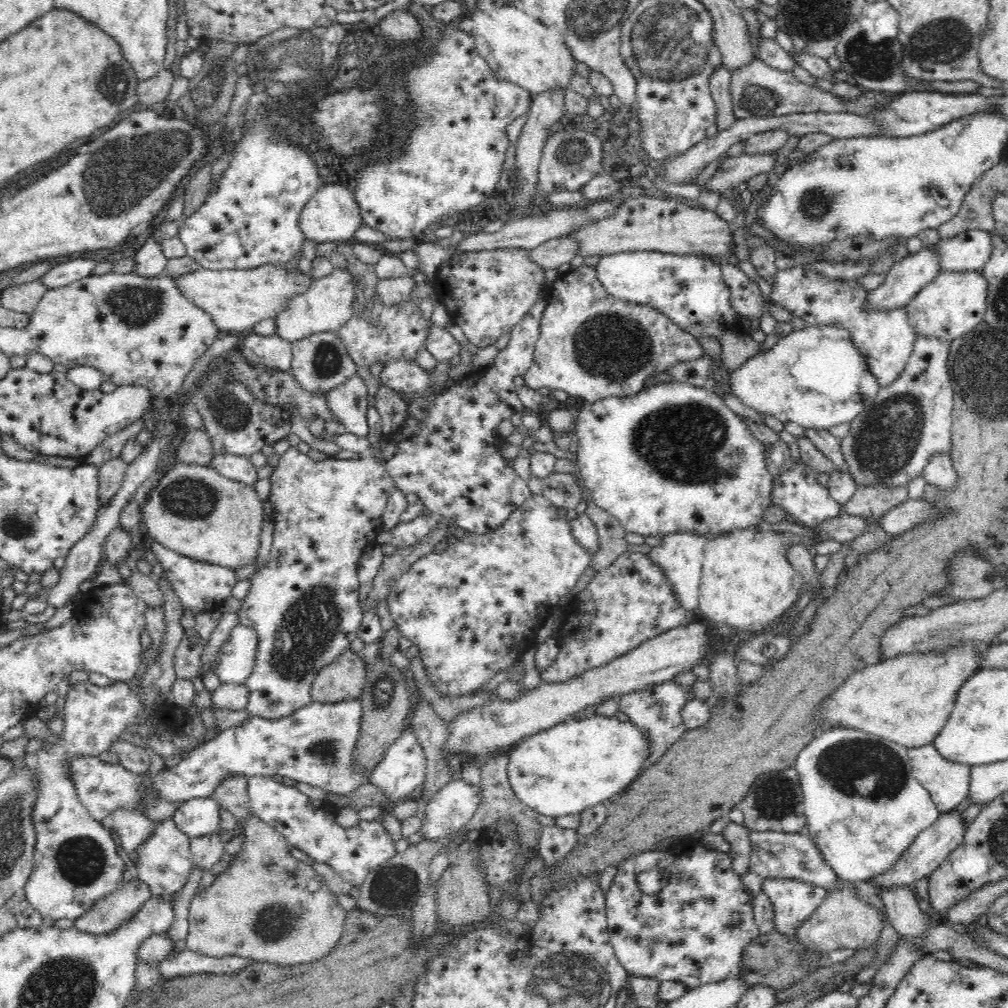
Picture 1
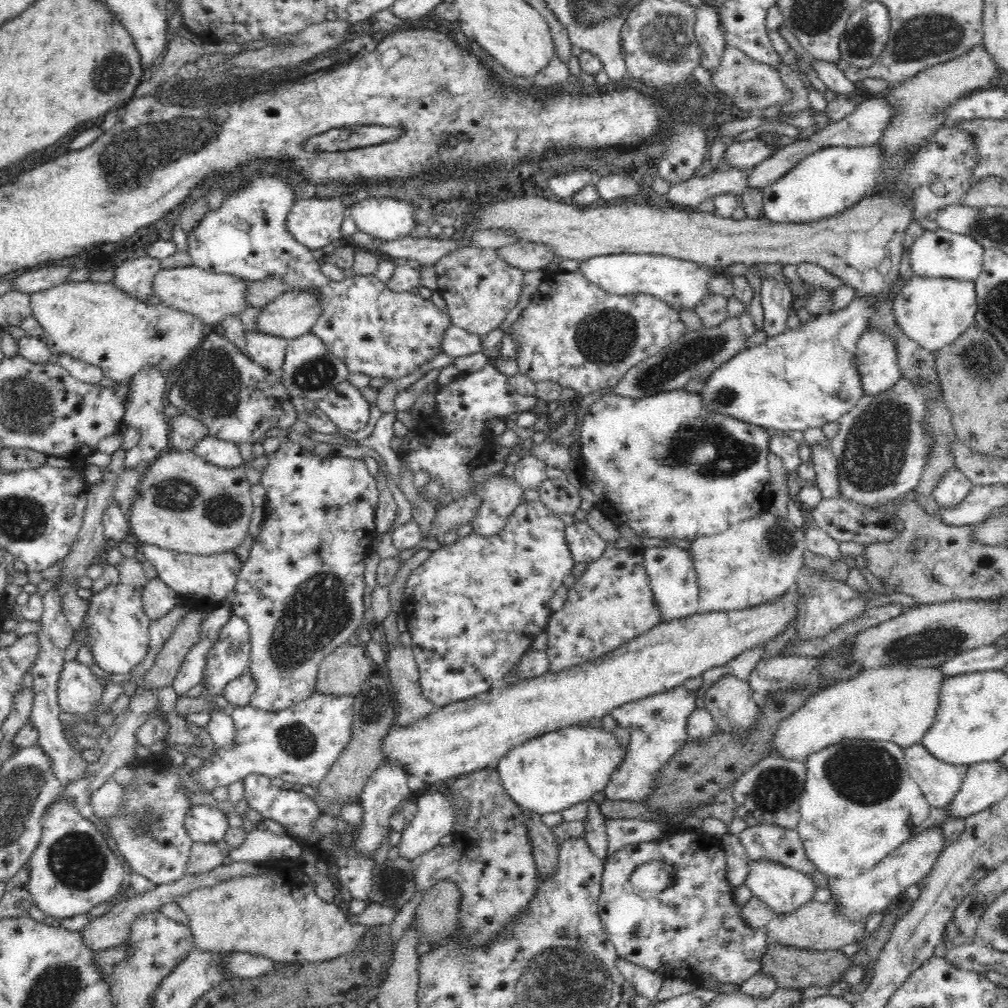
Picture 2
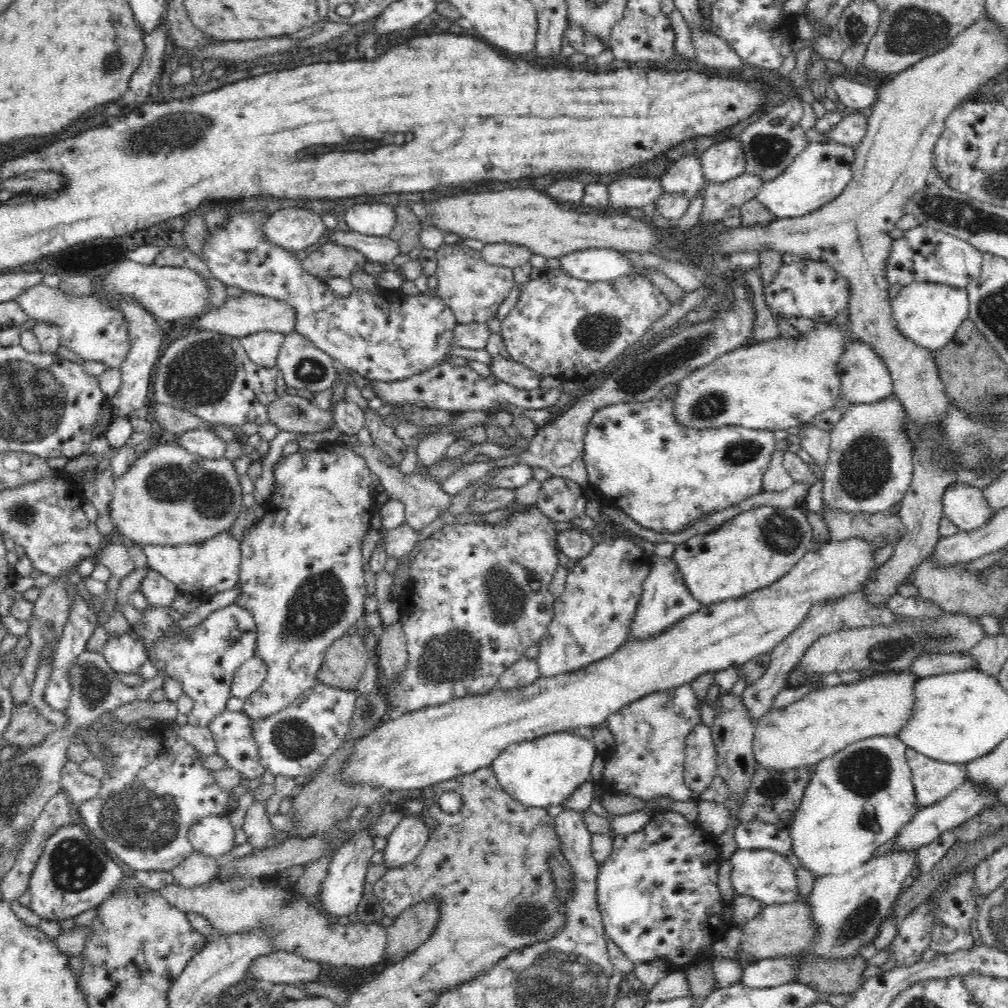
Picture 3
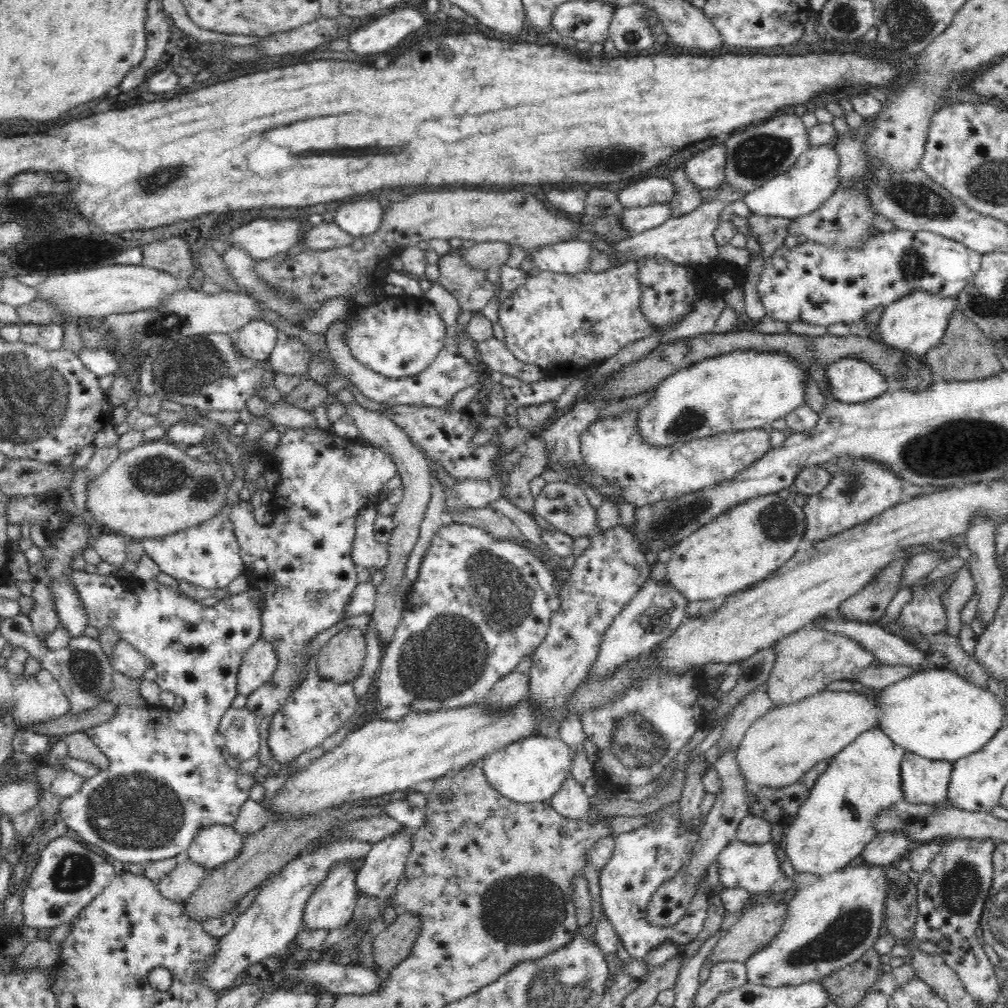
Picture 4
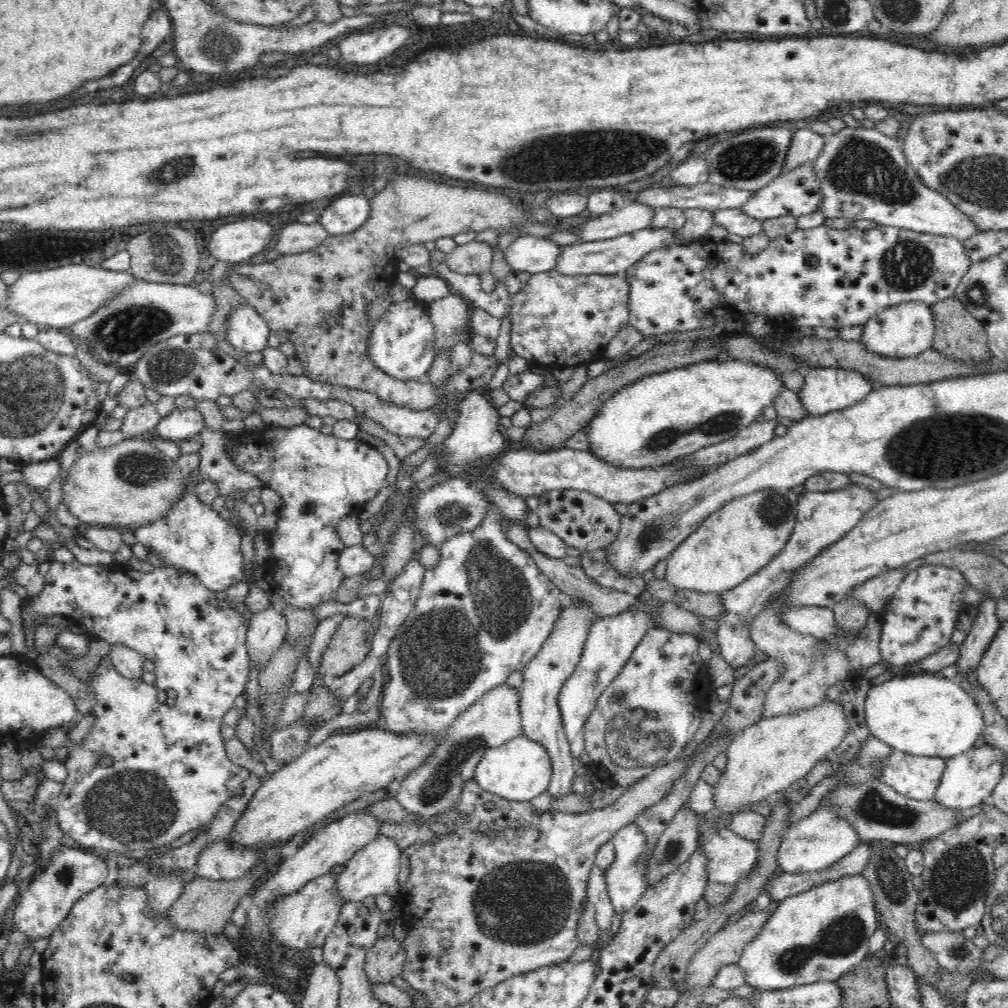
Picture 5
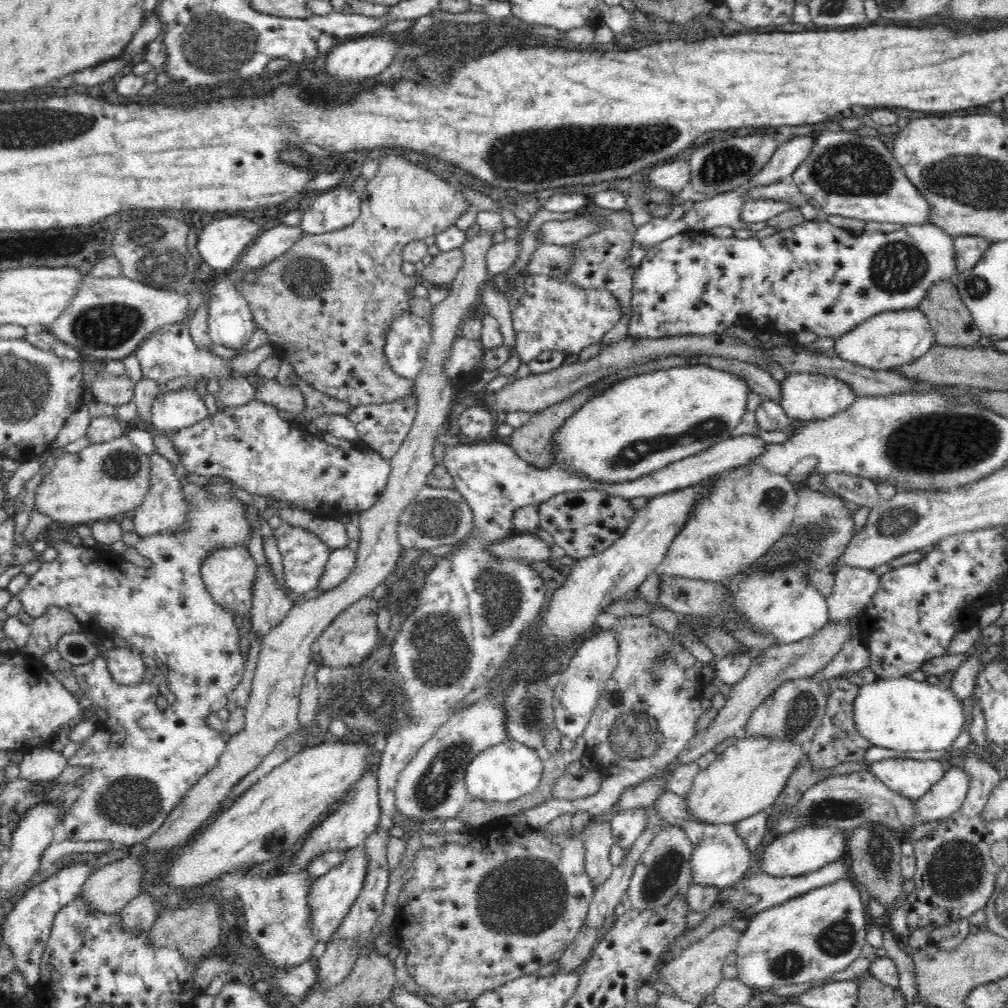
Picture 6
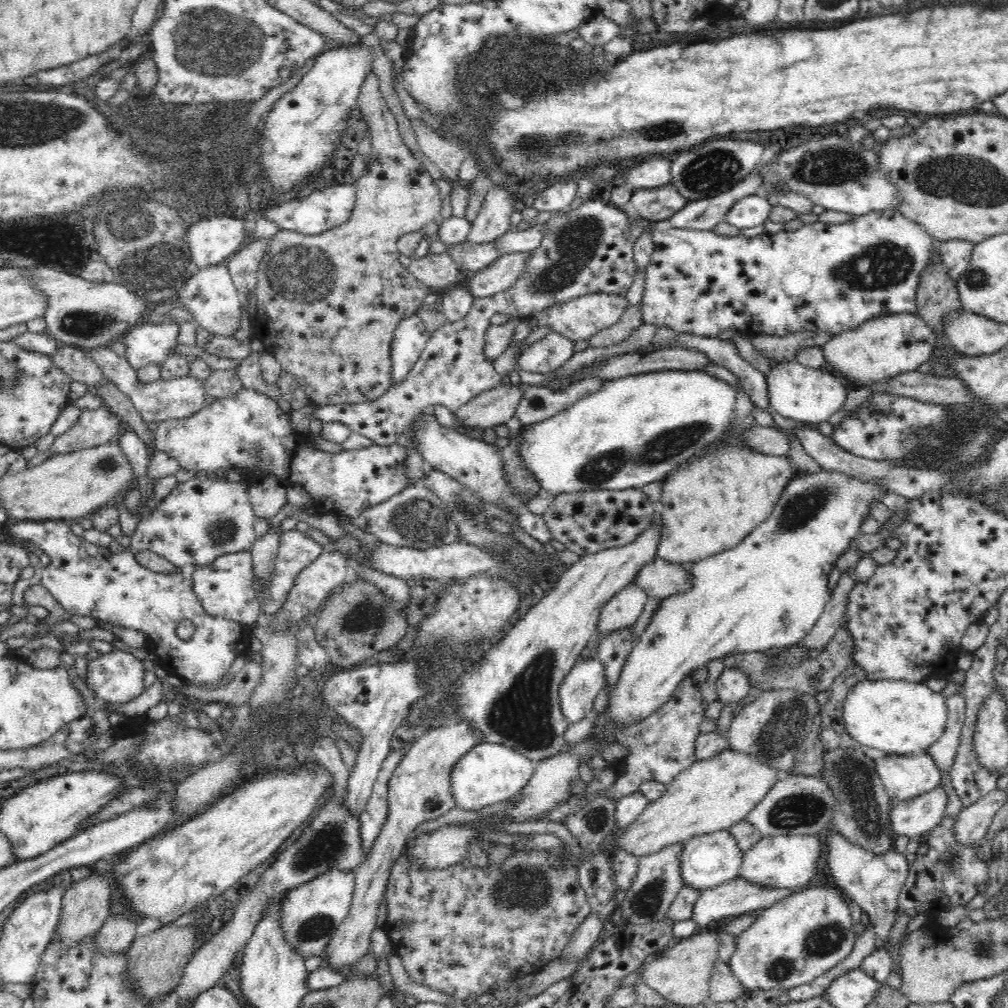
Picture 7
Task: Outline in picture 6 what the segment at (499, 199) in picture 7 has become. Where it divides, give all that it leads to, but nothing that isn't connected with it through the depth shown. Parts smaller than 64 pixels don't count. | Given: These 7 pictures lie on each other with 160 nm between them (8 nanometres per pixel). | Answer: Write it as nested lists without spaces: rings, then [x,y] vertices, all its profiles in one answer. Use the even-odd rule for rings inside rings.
[[[480,230],[472,239],[462,244],[464,262],[456,278],[451,282],[447,297],[433,305],[431,318],[432,343],[426,352],[426,362],[420,375],[415,379],[418,410],[410,432],[397,454],[391,459],[391,474],[382,496],[368,510],[359,515],[359,544],[356,550],[354,570],[336,588],[317,597],[294,604],[286,618],[272,628],[261,640],[261,650],[255,669],[251,693],[244,713],[244,728],[234,734],[226,744],[224,754],[220,756],[216,768],[210,774],[196,782],[190,792],[184,796],[181,804],[173,809],[165,824],[143,846],[146,854],[168,852],[176,846],[184,846],[193,835],[211,818],[222,802],[231,793],[240,779],[250,774],[262,759],[272,752],[278,742],[290,733],[300,730],[298,712],[300,693],[305,672],[314,652],[314,644],[325,628],[334,622],[352,604],[383,589],[383,582],[392,574],[396,563],[401,559],[403,546],[398,541],[400,514],[412,502],[412,499],[427,485],[430,472],[437,466],[434,460],[434,439],[450,419],[450,406],[455,394],[455,384],[446,375],[445,365],[451,356],[453,344],[460,336],[460,328],[466,316],[473,314],[478,294],[490,276],[486,267],[486,252],[493,245],[492,237],[496,232]]]

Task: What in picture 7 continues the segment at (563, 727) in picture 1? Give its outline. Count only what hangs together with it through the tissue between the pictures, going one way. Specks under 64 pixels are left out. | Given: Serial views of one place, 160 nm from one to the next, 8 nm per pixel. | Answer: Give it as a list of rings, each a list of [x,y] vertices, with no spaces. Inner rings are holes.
[[[482,743],[470,748],[452,768],[450,787],[457,808],[478,811],[488,805],[509,801],[530,782],[536,762],[503,744]]]

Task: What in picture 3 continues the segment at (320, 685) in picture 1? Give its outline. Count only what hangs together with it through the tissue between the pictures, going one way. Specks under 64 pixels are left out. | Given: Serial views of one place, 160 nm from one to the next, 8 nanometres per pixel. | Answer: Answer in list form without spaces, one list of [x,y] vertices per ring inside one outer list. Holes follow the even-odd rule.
[[[351,632],[333,642],[319,668],[317,682],[342,690],[357,690],[371,653],[366,639]]]

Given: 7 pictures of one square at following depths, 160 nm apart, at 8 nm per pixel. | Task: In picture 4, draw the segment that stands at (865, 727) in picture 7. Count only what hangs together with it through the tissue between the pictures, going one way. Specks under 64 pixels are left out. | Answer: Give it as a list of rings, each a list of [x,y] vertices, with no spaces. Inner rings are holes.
[[[934,668],[918,671],[882,689],[880,694],[880,726],[890,740],[904,750],[930,760],[956,762],[986,746],[1004,724],[1004,708],[998,697],[989,689],[968,681],[952,668]]]

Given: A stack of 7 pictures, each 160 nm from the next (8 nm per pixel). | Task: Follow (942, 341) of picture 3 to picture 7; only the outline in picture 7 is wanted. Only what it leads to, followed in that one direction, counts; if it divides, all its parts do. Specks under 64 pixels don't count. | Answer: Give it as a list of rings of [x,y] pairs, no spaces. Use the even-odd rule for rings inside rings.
[[[918,314],[878,315],[862,326],[834,335],[822,348],[826,365],[840,379],[857,387],[886,382],[887,378],[916,371],[927,362],[938,346],[937,338]]]

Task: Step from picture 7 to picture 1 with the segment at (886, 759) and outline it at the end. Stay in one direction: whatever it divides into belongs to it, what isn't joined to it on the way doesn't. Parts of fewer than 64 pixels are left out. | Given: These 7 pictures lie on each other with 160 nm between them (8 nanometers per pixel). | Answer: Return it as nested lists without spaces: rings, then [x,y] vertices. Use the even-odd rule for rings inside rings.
[[[934,743],[918,748],[908,748],[914,776],[926,788],[940,813],[954,811],[970,792],[970,768],[968,764],[955,763],[940,755]]]

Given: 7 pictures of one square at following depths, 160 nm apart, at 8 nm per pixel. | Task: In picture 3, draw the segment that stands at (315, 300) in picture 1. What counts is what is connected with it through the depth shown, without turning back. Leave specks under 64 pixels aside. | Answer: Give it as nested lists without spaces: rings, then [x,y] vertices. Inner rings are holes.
[[[249,292],[238,298],[228,296],[223,307],[219,309],[211,307],[202,316],[196,316],[196,319],[170,322],[170,328],[166,330],[165,335],[170,336],[174,341],[188,335],[189,332],[206,330],[240,340],[243,337],[265,331],[280,332],[286,336],[295,332],[295,326],[296,311],[294,311],[292,305],[280,299]]]

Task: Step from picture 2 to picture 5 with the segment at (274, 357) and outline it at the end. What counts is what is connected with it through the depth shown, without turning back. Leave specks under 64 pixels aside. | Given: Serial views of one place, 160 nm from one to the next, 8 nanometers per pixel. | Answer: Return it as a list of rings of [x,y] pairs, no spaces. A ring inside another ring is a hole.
[[[244,304],[232,310],[228,318],[227,338],[234,349],[262,353],[269,347],[270,328],[254,307]]]

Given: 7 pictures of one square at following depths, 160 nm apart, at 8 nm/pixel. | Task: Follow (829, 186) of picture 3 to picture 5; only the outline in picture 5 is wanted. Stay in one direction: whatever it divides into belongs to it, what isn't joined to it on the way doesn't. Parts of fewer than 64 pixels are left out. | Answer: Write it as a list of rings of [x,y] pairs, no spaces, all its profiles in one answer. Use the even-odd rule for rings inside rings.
[[[814,161],[805,162],[792,170],[783,172],[778,178],[771,180],[764,188],[753,191],[753,195],[741,206],[744,214],[763,221],[779,216],[806,216],[818,211],[822,200],[820,181],[814,173]]]

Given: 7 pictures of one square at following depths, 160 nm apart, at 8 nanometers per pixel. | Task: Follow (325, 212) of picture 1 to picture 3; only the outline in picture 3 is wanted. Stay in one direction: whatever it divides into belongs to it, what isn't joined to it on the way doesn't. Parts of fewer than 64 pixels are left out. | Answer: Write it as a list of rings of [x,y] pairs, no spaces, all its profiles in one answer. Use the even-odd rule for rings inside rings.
[[[320,205],[307,209],[296,206],[271,214],[264,222],[264,235],[270,243],[298,252],[316,242],[322,243],[329,230],[324,226]]]

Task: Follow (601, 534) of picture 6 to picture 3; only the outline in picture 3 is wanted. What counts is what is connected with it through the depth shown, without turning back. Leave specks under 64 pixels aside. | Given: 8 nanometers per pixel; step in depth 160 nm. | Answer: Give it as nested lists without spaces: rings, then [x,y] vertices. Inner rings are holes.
[[[552,476],[541,482],[536,506],[554,522],[570,522],[584,515],[586,502],[582,487],[577,482]]]

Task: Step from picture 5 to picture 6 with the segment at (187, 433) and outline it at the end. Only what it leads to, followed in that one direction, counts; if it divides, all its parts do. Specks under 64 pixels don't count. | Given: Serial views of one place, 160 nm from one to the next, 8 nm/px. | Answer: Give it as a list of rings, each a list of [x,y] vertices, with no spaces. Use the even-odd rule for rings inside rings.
[[[187,386],[158,396],[150,413],[151,427],[165,434],[170,430],[194,426],[202,422],[207,413],[206,400],[200,397],[196,388]]]

